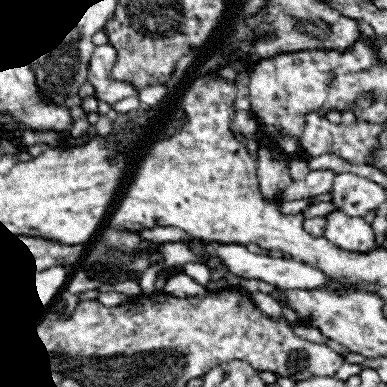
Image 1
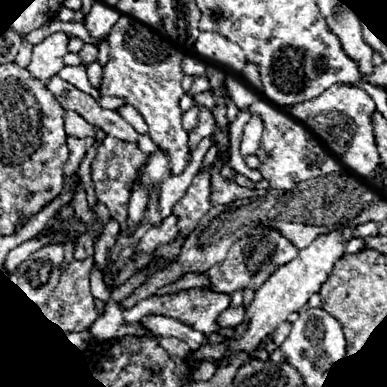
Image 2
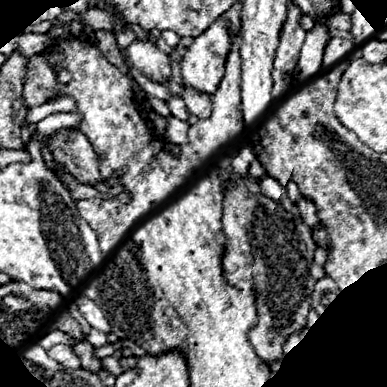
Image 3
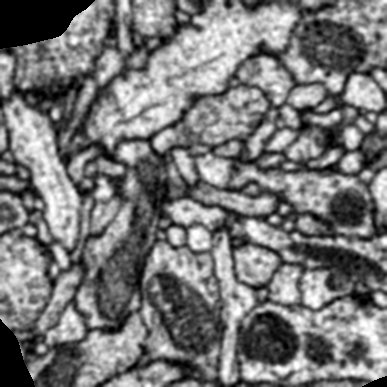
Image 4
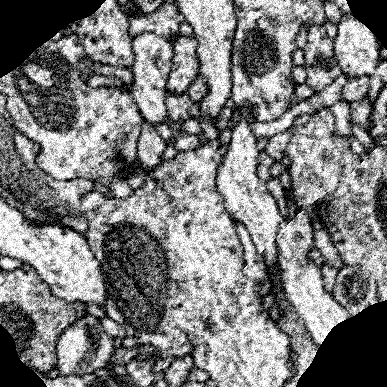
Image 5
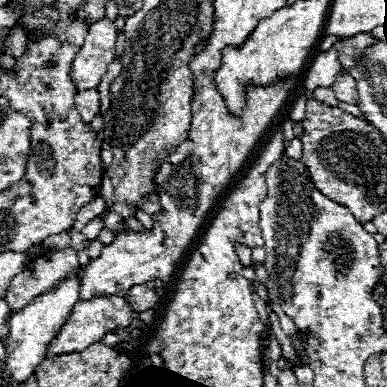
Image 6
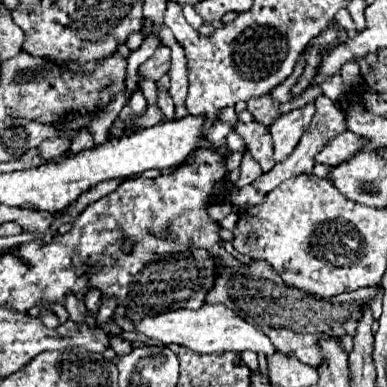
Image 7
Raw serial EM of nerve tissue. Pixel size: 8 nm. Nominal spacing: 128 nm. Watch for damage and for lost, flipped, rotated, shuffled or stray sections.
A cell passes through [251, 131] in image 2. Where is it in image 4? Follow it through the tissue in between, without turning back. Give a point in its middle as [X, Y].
[197, 239]

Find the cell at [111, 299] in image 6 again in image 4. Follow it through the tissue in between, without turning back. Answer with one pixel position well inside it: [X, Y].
[254, 266]

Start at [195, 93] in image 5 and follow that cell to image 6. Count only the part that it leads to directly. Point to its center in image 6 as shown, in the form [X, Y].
[140, 297]

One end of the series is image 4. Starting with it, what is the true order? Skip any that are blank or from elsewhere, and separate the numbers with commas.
4, 2, 7, 5, 1, 3, 6

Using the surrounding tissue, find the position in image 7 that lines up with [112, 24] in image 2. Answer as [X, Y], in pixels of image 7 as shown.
[240, 14]

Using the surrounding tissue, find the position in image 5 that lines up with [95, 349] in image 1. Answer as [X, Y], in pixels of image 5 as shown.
[383, 245]

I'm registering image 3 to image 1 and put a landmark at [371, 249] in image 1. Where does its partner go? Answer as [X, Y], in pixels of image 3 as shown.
[208, 43]

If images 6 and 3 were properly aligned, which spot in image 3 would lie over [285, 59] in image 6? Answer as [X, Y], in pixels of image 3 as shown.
[161, 351]

